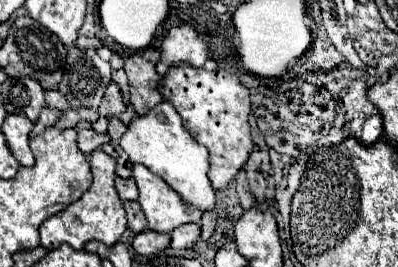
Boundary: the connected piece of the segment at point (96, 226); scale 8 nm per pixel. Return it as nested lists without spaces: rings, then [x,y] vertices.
[[[95,150],[93,154],[89,154],[89,164],[93,172],[91,188],[77,202],[73,202],[63,212],[51,216],[39,226],[41,246],[45,246],[47,250],[57,248],[59,244],[69,244],[81,250],[91,240],[101,240],[105,246],[113,246],[119,242],[121,234],[127,228],[123,202],[115,190],[115,160],[103,150]]]

